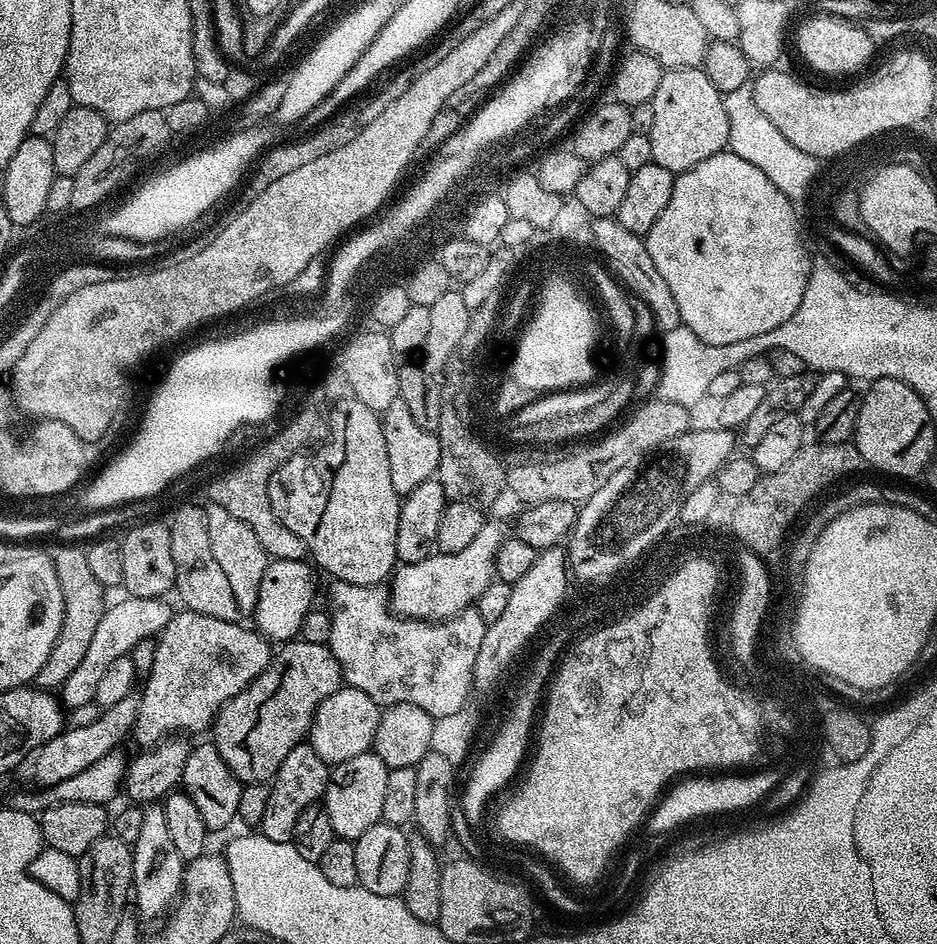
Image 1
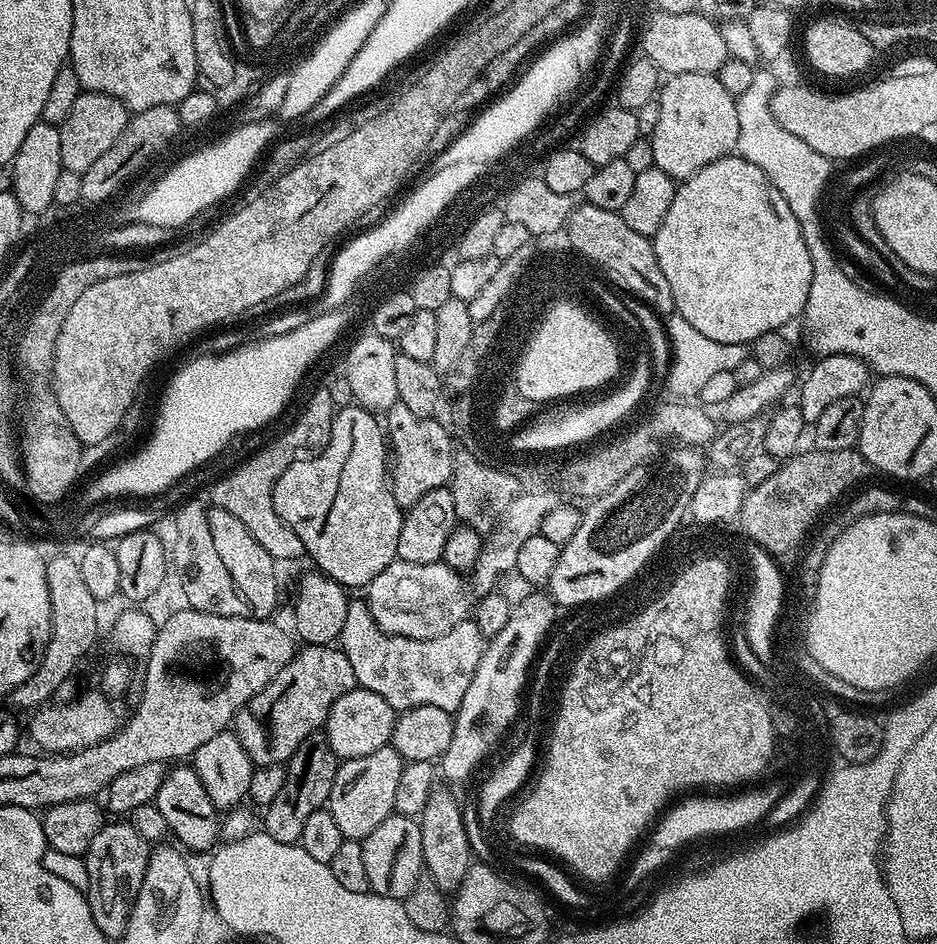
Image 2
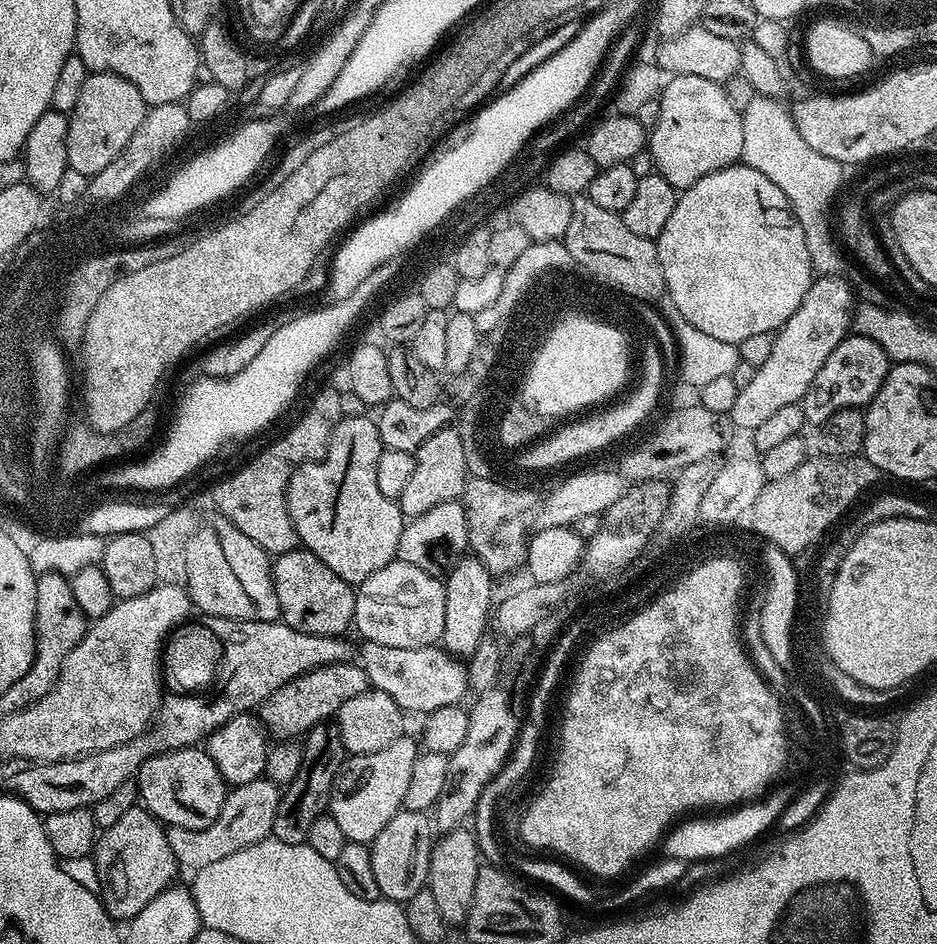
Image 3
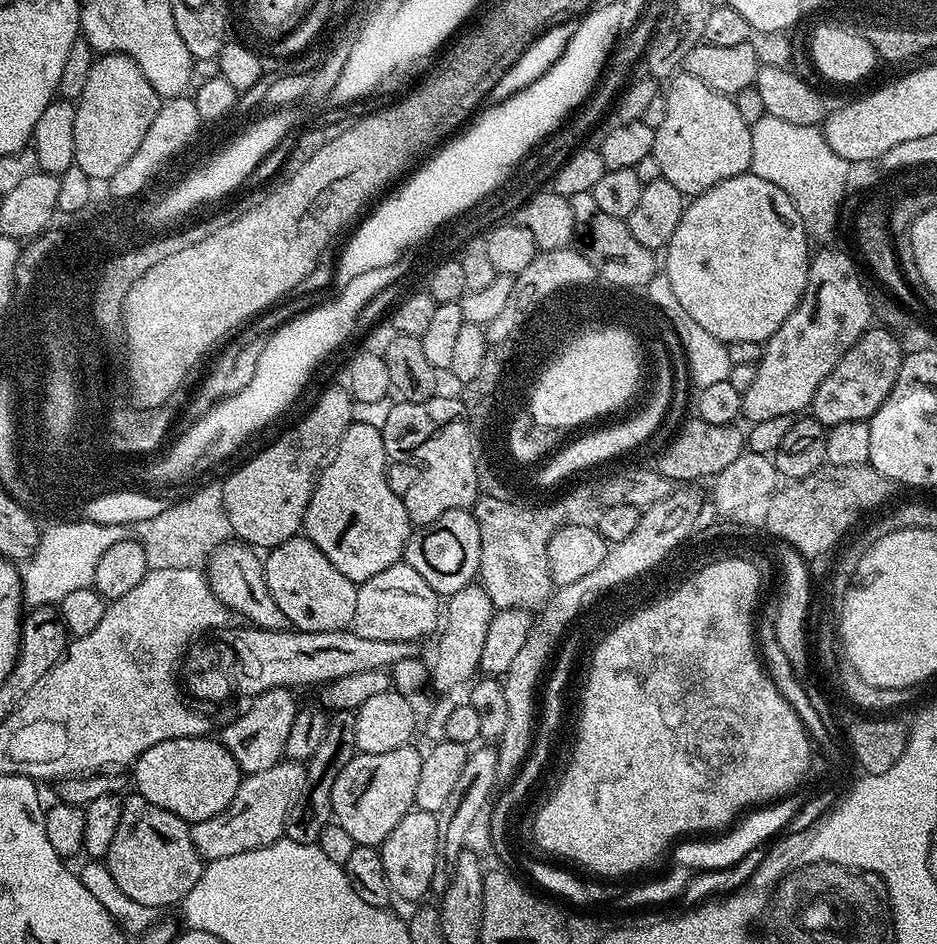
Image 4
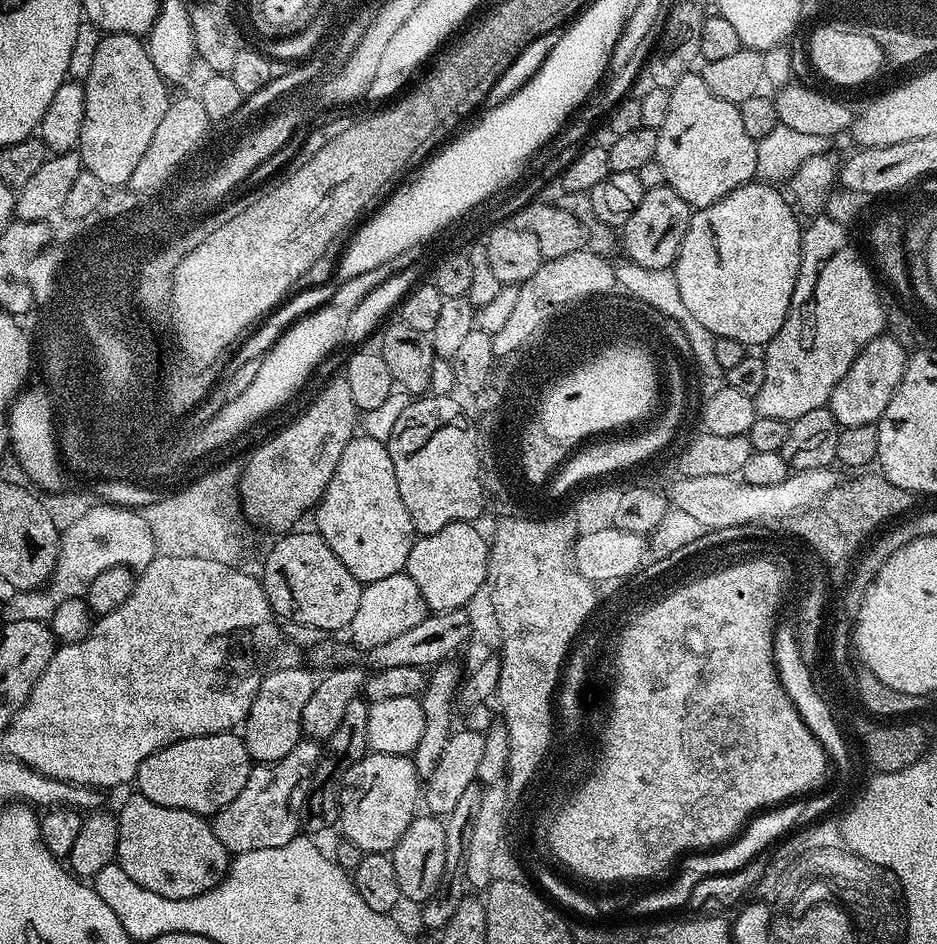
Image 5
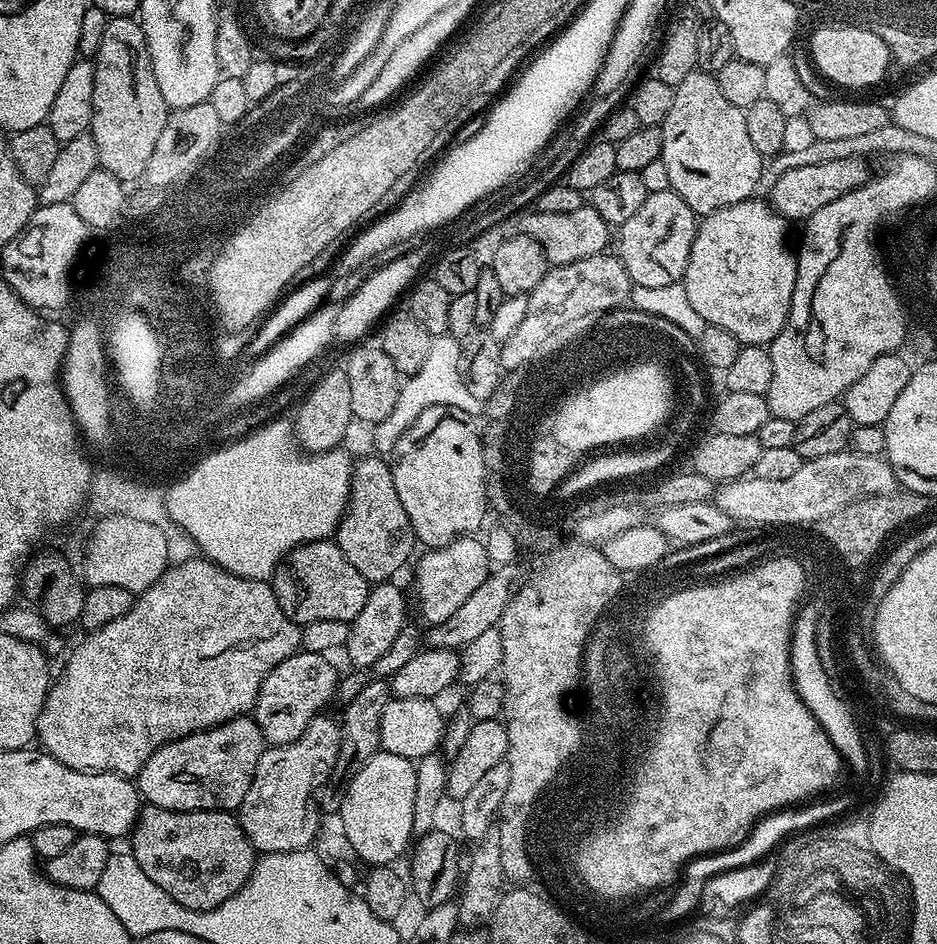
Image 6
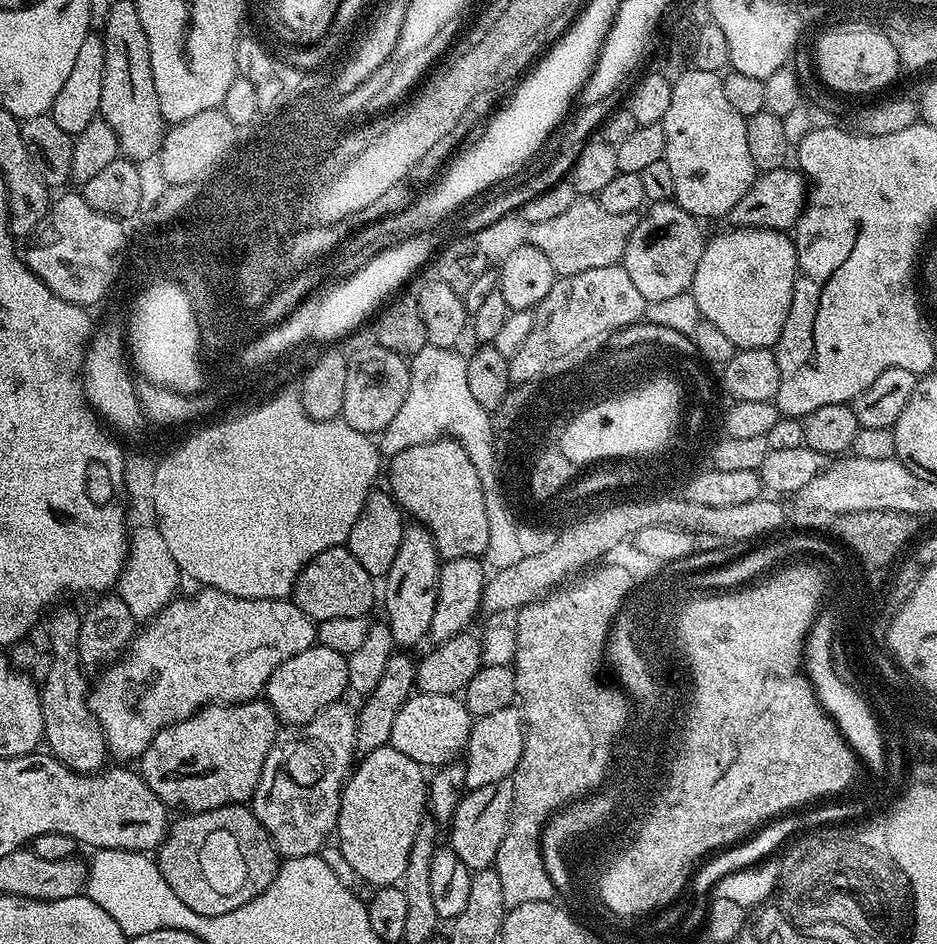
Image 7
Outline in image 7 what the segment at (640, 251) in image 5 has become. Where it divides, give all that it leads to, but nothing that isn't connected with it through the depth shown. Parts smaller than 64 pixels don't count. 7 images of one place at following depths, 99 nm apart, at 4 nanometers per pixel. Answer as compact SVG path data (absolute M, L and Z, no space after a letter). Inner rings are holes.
M670 200L652 204L637 219L634 234L630 234L626 242L622 263L644 301L662 302L662 298L675 298L691 289L694 270L698 270L698 262L702 262L706 243L706 235L700 228L703 228L701 221Z

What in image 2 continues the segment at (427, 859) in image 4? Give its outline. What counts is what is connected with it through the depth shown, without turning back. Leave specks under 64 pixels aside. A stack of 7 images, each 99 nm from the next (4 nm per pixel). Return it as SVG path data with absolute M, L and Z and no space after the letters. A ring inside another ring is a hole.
M388 816L386 822L370 830L370 834L362 841L362 859L366 866L369 889L379 896L403 902L425 875L419 823L411 816Z

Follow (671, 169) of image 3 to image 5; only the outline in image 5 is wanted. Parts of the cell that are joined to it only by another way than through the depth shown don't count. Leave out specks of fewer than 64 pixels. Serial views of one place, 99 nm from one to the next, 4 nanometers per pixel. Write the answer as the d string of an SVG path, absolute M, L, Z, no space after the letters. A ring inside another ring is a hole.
M686 75L670 89L670 110L656 137L658 146L655 159L658 166L662 166L665 185L682 194L682 198L693 210L718 202L757 175L756 141L752 140L750 134L746 134L745 128L742 127L739 107L718 98L718 94L714 94L710 86L706 86L703 75Z

